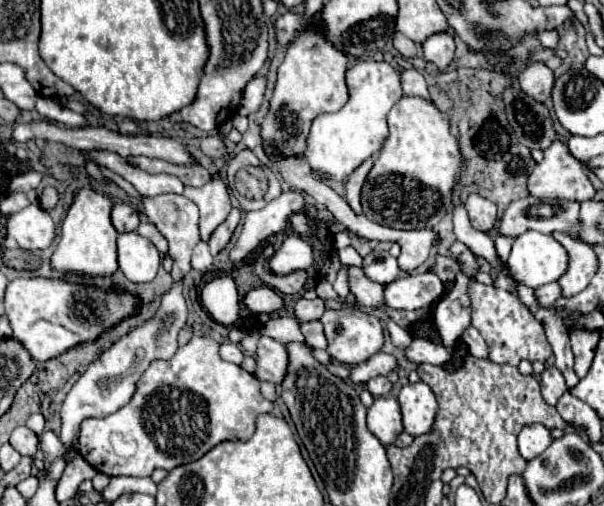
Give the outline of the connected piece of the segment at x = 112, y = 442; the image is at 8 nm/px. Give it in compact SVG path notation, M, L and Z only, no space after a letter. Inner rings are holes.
M193 337L173 359L149 365L129 405L109 417L83 421L79 453L105 475L149 477L159 467L171 471L197 461L223 441L247 441L255 433L257 415L271 411L273 403L261 395L255 375L223 361L215 339ZM193 399L203 401L203 413Z

